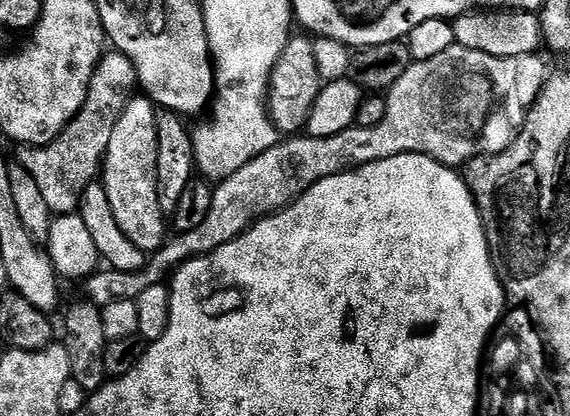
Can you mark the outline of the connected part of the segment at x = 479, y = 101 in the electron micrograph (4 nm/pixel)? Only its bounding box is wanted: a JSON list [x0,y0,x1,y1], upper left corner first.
[88,46,525,306]

